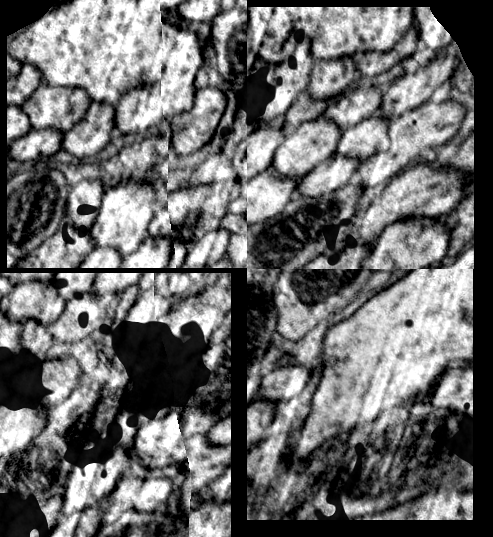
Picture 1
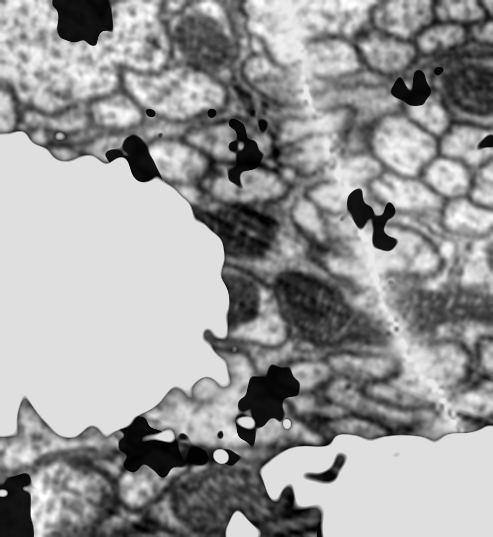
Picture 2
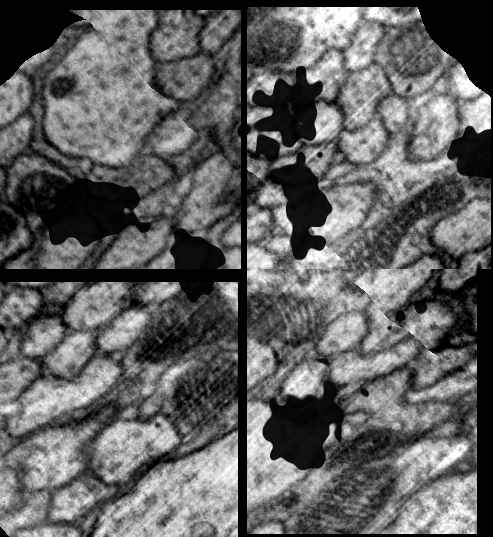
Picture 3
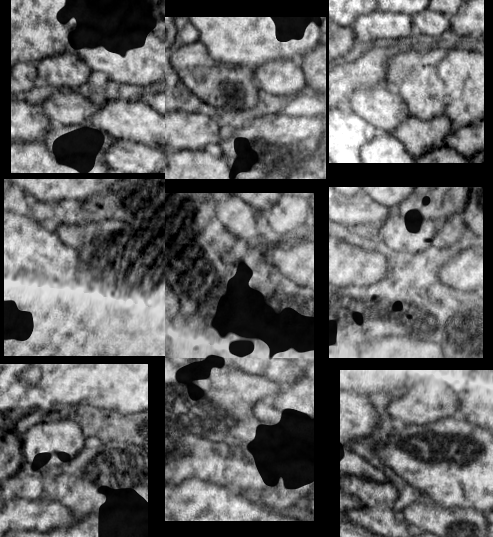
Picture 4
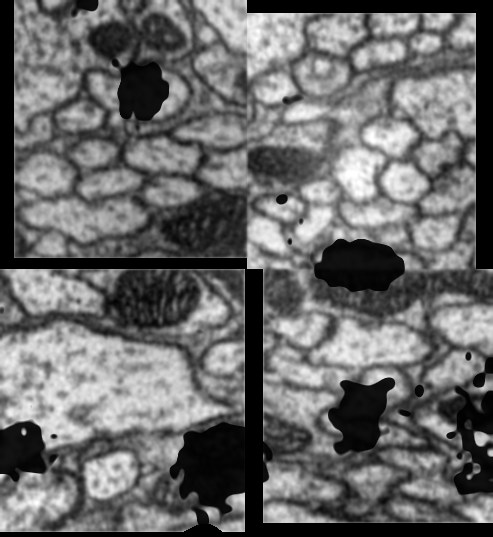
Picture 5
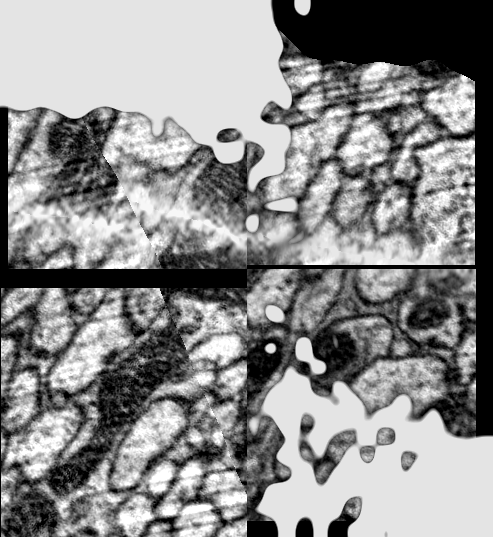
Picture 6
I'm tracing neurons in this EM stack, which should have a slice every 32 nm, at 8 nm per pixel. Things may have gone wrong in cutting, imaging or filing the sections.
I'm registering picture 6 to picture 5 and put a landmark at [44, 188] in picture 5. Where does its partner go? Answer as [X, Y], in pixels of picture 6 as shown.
[360, 133]

